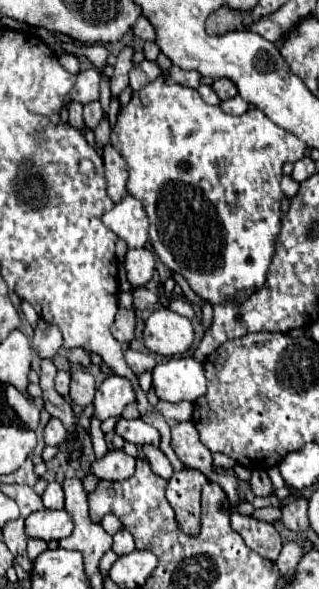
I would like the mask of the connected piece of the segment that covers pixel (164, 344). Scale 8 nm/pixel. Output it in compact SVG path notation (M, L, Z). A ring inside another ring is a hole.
M155 310L145 322L145 346L163 356L181 356L195 340L191 320L167 310Z

